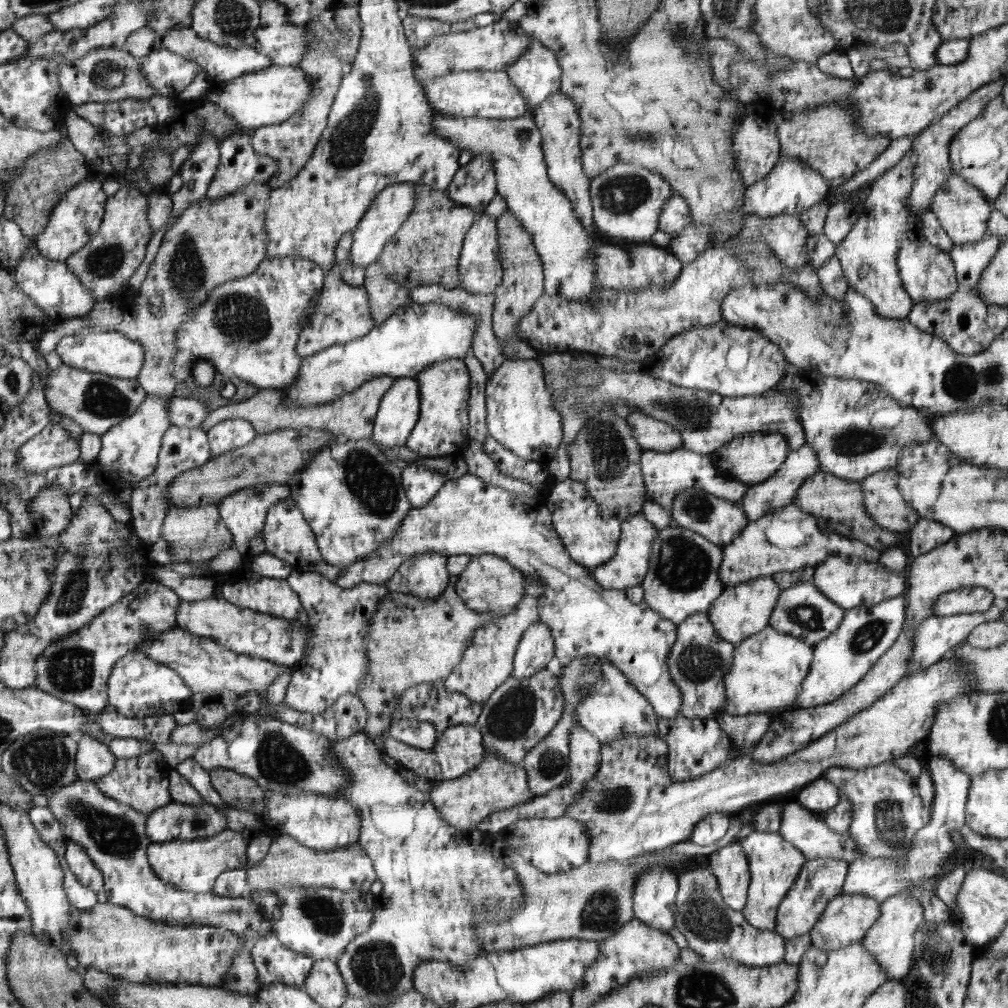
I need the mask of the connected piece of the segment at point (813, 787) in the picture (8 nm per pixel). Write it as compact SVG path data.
M821 778L808 783L804 789L795 794L795 801L812 812L829 811L839 804L842 793L832 782Z

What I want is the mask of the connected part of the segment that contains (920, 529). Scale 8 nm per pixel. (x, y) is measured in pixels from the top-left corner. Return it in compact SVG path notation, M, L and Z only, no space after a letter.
M921 517L909 531L910 542L907 553L911 558L918 558L926 552L933 551L934 548L952 539L956 533L945 524Z

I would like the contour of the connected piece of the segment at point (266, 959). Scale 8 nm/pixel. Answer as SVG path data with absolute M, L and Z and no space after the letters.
M272 933L256 941L252 955L257 965L258 981L264 987L280 982L303 988L315 961L310 955L286 948Z

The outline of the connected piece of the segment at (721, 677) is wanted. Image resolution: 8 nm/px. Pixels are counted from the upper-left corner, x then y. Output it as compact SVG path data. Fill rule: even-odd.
M707 612L690 615L685 622L677 624L677 642L674 643L673 650L670 651L669 668L673 674L673 680L678 688L682 690L684 704L679 712L679 717L692 719L717 719L724 713L727 706L727 693L725 678L734 666L734 654L737 650L735 644L726 641L716 629Z

